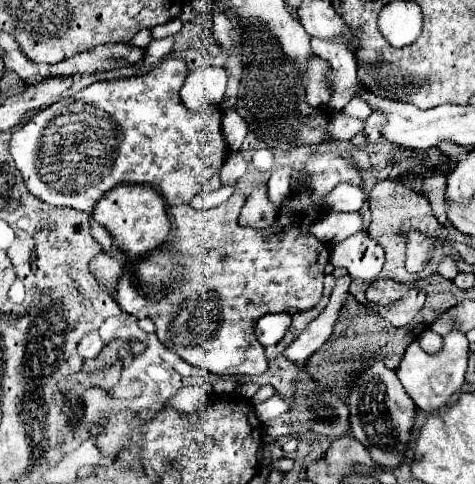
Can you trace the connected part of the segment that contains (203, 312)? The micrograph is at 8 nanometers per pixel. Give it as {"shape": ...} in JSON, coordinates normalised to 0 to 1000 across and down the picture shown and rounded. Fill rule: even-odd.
{"shape":[[[701,316],[659,320],[642,341],[642,353],[655,362],[642,390],[617,399],[596,419],[579,465],[554,477],[499,461],[512,428],[512,399],[503,395],[469,424],[436,436],[415,436],[402,424],[360,428],[356,440],[368,465],[364,519],[389,527],[394,593],[352,597],[322,614],[305,614],[301,601],[280,589],[280,568],[267,560],[246,585],[246,622],[255,638],[284,659],[314,655],[331,676],[335,705],[398,754],[440,762],[440,771],[453,775],[558,771],[558,721],[537,700],[541,659],[558,647],[655,638],[680,610],[680,572],[697,510],[651,481],[655,461],[680,444],[667,411],[718,374],[739,374],[752,386],[764,382],[756,349]],[[413,574],[429,574],[423,581],[432,587],[421,587],[429,591],[425,605],[402,593],[413,591]]]}

